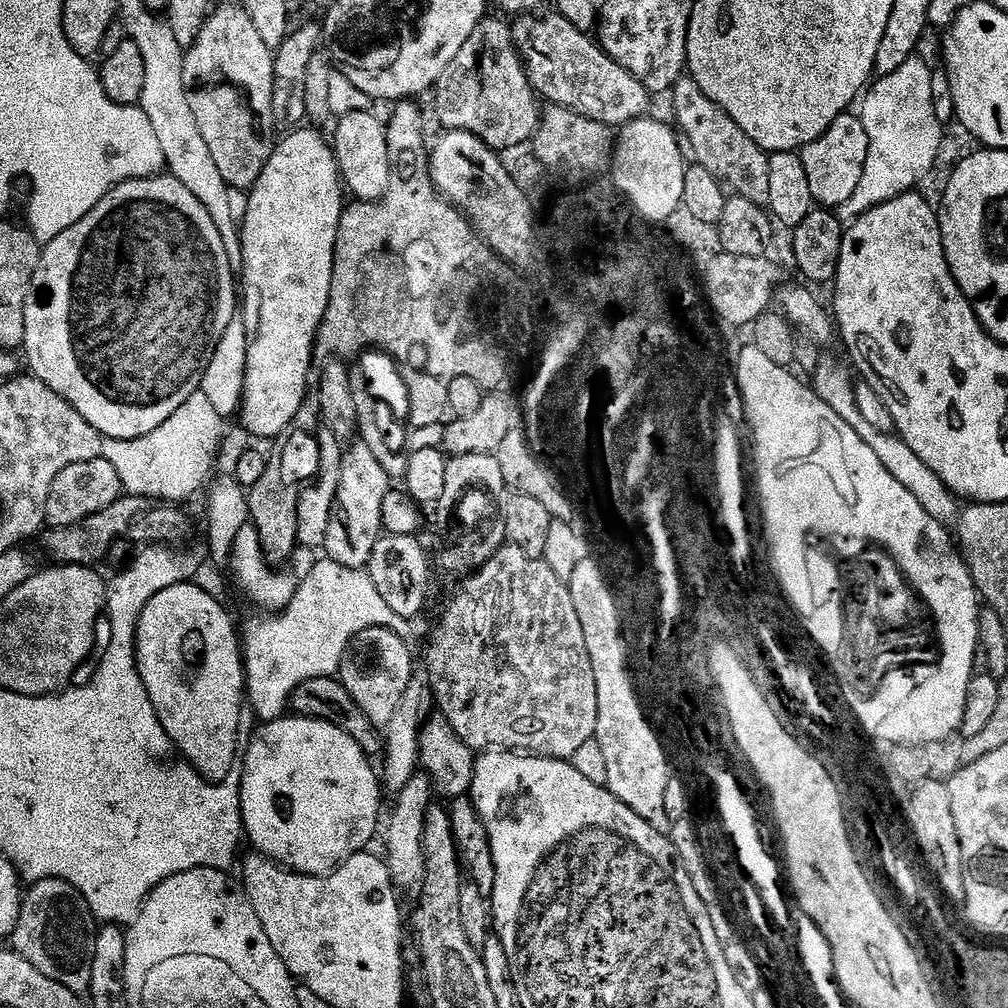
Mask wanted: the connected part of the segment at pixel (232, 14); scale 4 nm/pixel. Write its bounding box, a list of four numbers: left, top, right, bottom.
[184,2,278,190]

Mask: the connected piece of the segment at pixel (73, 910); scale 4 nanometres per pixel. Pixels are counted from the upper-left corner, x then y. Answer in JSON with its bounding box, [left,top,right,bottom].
[10,880,98,994]

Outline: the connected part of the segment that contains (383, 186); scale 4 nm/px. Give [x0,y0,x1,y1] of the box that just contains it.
[334,112,390,201]

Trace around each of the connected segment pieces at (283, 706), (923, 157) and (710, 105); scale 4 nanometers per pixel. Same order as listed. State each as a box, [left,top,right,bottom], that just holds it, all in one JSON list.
[[242,558,416,721],[838,55,946,222],[670,74,770,206]]

